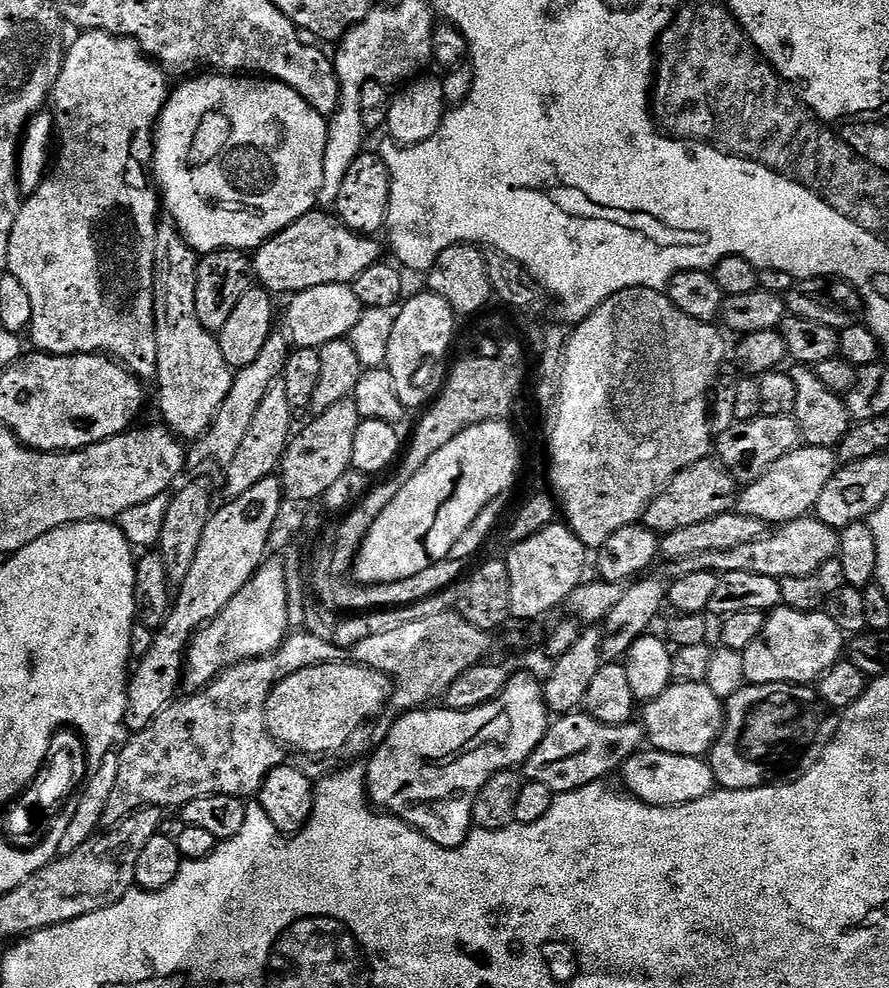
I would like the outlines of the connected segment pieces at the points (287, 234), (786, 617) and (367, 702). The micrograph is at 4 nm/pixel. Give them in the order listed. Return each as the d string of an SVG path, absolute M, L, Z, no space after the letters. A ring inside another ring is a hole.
M313 210L255 249L254 276L273 294L284 291L295 294L319 284L352 284L362 270L380 259L376 238L347 228L331 211Z
M785 606L774 608L765 615L761 632L750 642L748 648L743 650L745 681L749 684L811 685L819 681L824 672L842 658L843 652L840 651L844 648L844 640L846 640L845 632L838 626L838 622L834 622L834 618L829 616L827 611L803 612Z
M327 660L292 672L269 689L264 720L277 743L310 754L342 749L354 732L374 717L390 696L391 679L384 672L350 660Z

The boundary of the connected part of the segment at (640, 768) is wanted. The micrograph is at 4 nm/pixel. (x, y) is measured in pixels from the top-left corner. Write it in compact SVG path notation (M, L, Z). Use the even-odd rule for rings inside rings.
M651 746L636 752L631 758L624 763L622 769L624 775L623 787L637 799L645 800L647 804L657 804L663 808L673 804L689 804L690 802L709 796L717 787L716 776L712 773L711 763L707 759L699 756L687 756L686 754L674 754L663 752L661 748Z

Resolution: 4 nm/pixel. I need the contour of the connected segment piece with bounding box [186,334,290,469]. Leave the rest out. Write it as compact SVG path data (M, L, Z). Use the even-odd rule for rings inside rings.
M274 334L262 346L262 350L251 362L245 364L233 375L230 392L222 402L220 409L212 417L212 424L208 431L191 445L186 456L186 464L191 468L204 468L207 464L220 464L226 466L238 452L246 432L250 428L250 422L254 419L255 411L270 390L276 380L281 379L284 364L288 360L290 341L287 335Z

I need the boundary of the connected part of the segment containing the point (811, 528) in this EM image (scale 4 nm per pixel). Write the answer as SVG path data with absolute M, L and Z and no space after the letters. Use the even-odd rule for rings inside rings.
M809 514L773 527L767 535L755 541L750 550L752 553L749 554L747 563L753 572L777 578L815 576L826 561L837 559L840 537L837 529L826 526L826 522L817 520L815 515Z

